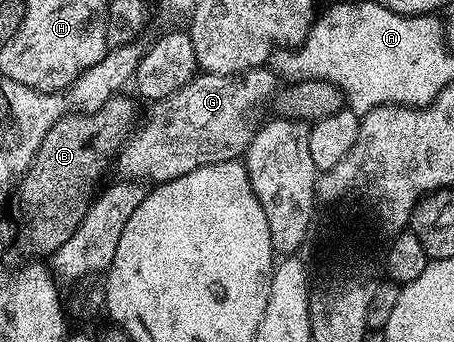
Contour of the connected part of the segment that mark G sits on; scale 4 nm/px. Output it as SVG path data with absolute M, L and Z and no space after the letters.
M261 67L247 69L245 73L218 75L217 73L201 72L187 81L174 95L164 101L153 101L147 107L148 114L144 122L135 126L134 132L120 146L114 157L116 169L125 182L159 183L173 181L198 167L206 167L214 163L226 163L243 158L248 152L254 135L266 120L264 112L268 104L273 104L277 96L278 78L271 68Z

